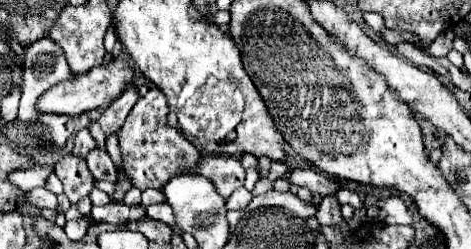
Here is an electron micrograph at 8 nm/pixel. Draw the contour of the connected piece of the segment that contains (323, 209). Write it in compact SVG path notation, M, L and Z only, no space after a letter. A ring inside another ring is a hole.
M327 195L323 197L323 201L319 203L319 211L317 211L317 221L321 225L329 225L329 227L339 227L343 233L349 231L347 221L341 217L341 205L337 201L335 195Z

